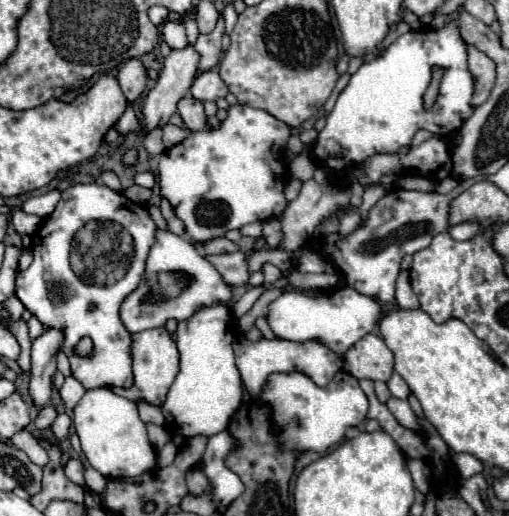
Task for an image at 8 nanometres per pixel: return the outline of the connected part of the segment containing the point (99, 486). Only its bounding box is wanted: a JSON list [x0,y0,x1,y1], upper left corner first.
[80,456,108,494]

